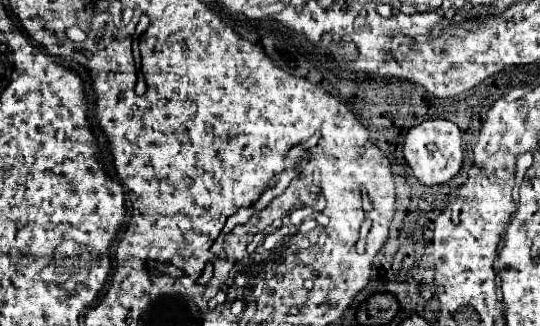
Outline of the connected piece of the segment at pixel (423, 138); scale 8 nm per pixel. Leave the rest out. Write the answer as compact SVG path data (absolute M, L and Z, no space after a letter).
M425 120L423 124L419 124L419 126L415 126L407 132L403 154L405 154L407 164L413 170L415 178L421 184L427 184L427 186L445 184L453 176L457 176L459 170L461 170L461 162L463 162L461 132L449 120Z

